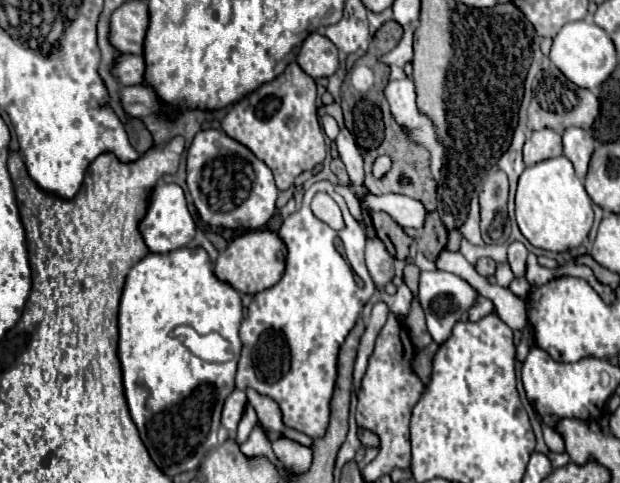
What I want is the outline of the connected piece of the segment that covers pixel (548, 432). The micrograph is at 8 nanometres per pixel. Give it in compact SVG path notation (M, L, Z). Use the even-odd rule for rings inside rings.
M536 414L538 421L541 424L543 437L548 446L549 450L552 452L564 452L565 451L565 444L562 437L546 425L539 414Z

